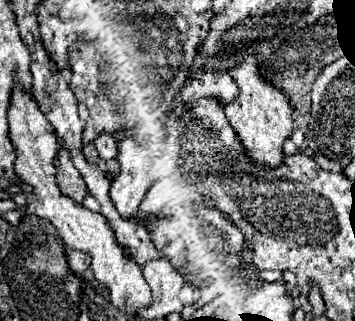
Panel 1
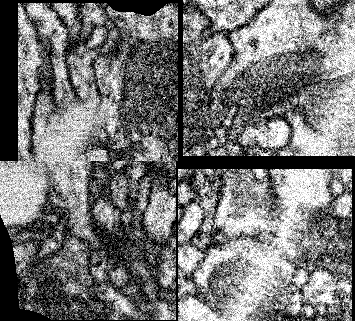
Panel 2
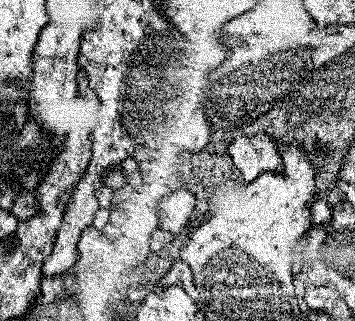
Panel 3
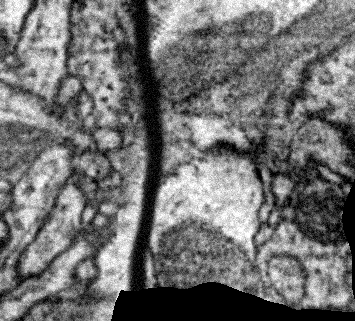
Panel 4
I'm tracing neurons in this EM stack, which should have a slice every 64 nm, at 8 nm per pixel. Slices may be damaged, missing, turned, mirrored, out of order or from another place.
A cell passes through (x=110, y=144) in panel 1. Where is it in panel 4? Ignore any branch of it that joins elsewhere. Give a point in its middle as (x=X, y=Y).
(x=96, y=165)

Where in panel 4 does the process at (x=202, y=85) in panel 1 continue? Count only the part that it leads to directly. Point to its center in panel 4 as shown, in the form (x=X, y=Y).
(x=209, y=129)

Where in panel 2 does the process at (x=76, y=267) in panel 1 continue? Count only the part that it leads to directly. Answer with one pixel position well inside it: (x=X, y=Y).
(x=119, y=276)

